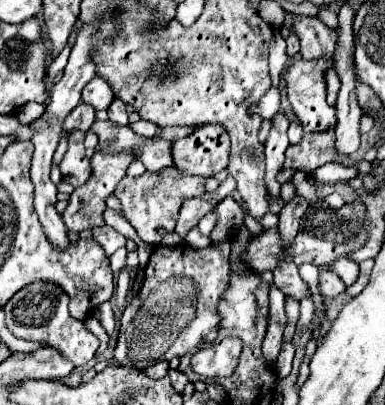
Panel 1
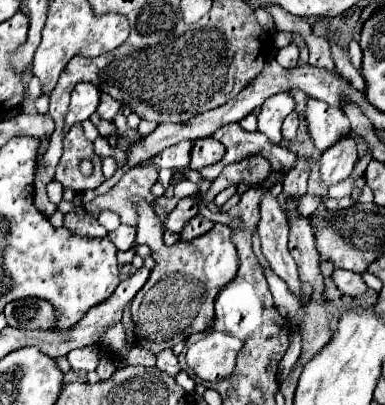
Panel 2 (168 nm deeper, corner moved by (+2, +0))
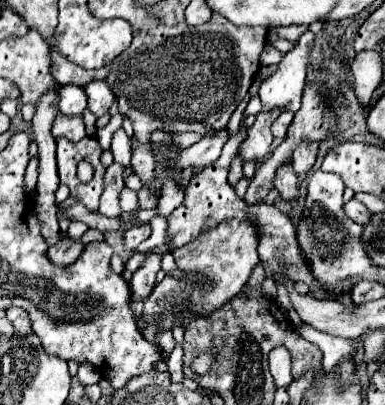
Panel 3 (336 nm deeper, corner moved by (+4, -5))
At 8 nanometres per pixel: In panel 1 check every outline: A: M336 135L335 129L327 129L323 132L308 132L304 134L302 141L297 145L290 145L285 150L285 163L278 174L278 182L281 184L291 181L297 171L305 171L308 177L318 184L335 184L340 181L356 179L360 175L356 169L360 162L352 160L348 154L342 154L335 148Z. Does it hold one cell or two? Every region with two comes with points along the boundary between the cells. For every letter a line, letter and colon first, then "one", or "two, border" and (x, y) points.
A: two, border (355, 167), (344, 166), (336, 161), (329, 161), (319, 165), (309, 175)

